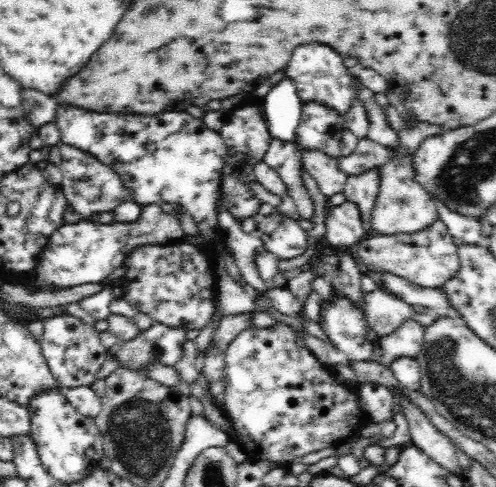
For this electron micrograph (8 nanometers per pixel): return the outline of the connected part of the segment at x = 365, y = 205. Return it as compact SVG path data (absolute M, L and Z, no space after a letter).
M368 170L358 176L348 176L344 198L346 202L354 202L360 210L360 220L366 236L374 234L372 228L372 210L376 208L376 200L380 194L380 170Z

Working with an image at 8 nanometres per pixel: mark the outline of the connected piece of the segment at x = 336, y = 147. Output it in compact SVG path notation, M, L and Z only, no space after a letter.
M308 102L302 110L302 120L294 144L302 150L318 150L330 158L346 158L358 148L360 138L348 130L346 118L326 108L324 104Z

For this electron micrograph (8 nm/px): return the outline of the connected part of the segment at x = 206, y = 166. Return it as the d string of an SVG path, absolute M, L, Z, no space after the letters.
M58 106L56 112L56 126L62 134L62 144L80 148L82 152L88 152L98 162L110 166L120 180L124 182L124 190L130 196L130 202L140 204L146 208L148 204L180 204L186 208L186 212L194 218L198 226L198 236L208 240L194 244L190 238L182 236L178 242L170 244L144 244L132 248L128 258L124 260L124 276L128 290L122 296L132 308L136 308L142 314L148 314L154 324L164 324L168 328L180 328L180 330L204 330L210 322L212 314L218 308L218 278L214 270L216 252L214 252L214 240L224 238L222 226L218 218L218 202L222 200L222 178L224 178L224 166L228 160L228 146L224 142L222 132L210 130L206 124L202 124L200 118L194 118L184 112L160 112L152 116L142 114L100 114L90 112L76 106Z

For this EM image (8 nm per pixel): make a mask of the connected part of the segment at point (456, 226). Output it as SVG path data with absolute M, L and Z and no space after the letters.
M436 200L436 206L438 206L438 212L440 212L440 220L448 226L448 232L452 234L452 238L456 242L462 242L462 244L480 244L480 222L474 220L474 218L468 218L468 216L460 216L452 210L448 210L442 202Z

